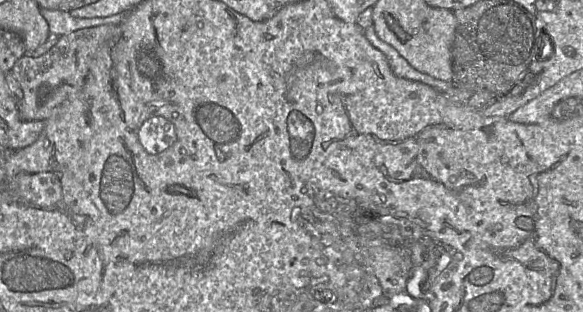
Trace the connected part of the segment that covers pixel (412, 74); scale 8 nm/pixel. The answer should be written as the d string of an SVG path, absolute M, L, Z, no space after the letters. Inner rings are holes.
M373 25L364 29L363 32L368 41L386 56L391 70L397 77L429 85L443 93L452 88L453 84L451 81L436 79L412 67L393 46L382 41L377 36Z

